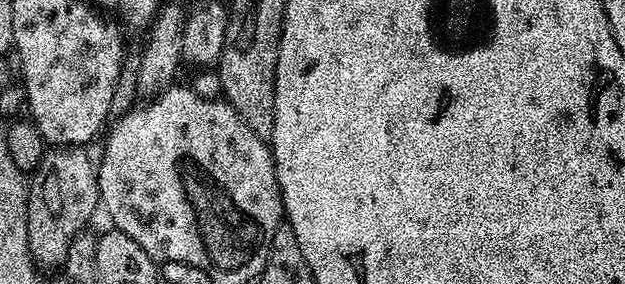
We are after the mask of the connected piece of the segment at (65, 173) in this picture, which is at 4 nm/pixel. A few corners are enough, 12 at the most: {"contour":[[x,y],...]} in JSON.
{"contour":[[84,146],[46,150],[27,183],[27,241],[38,268],[99,211]]}

